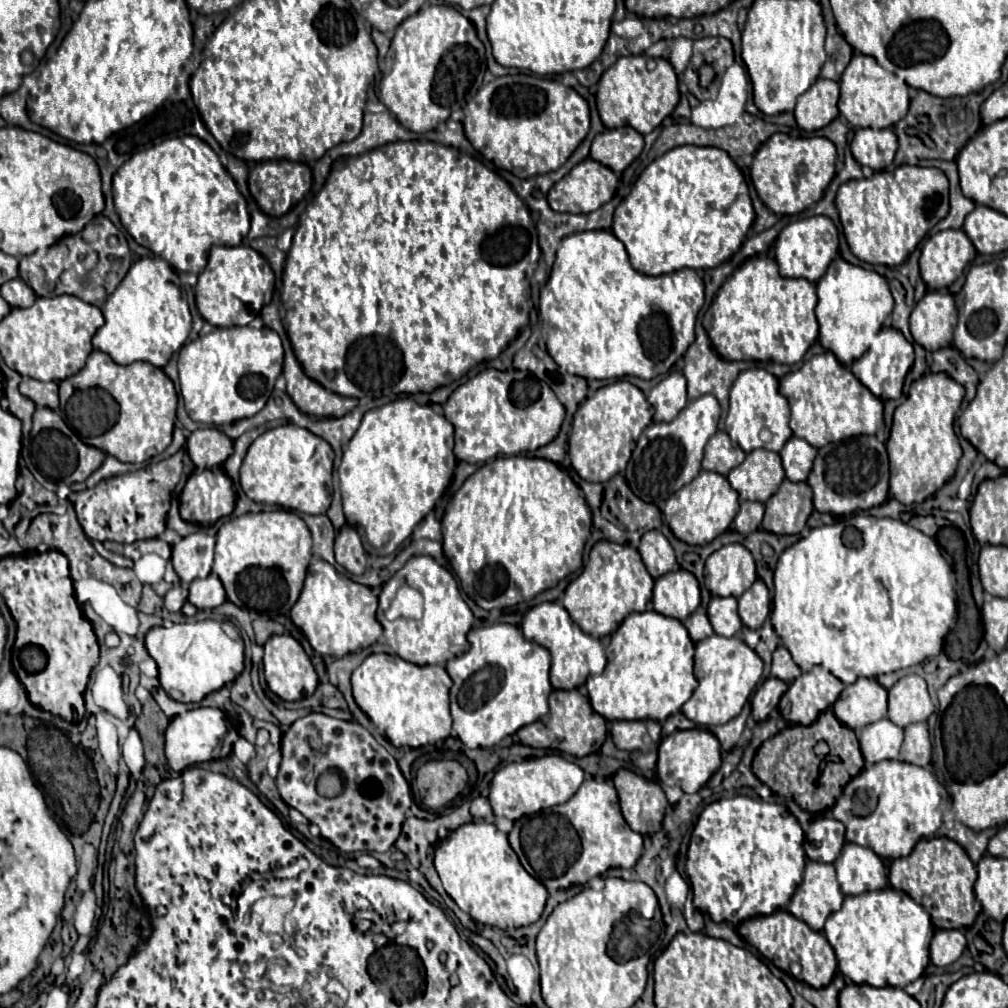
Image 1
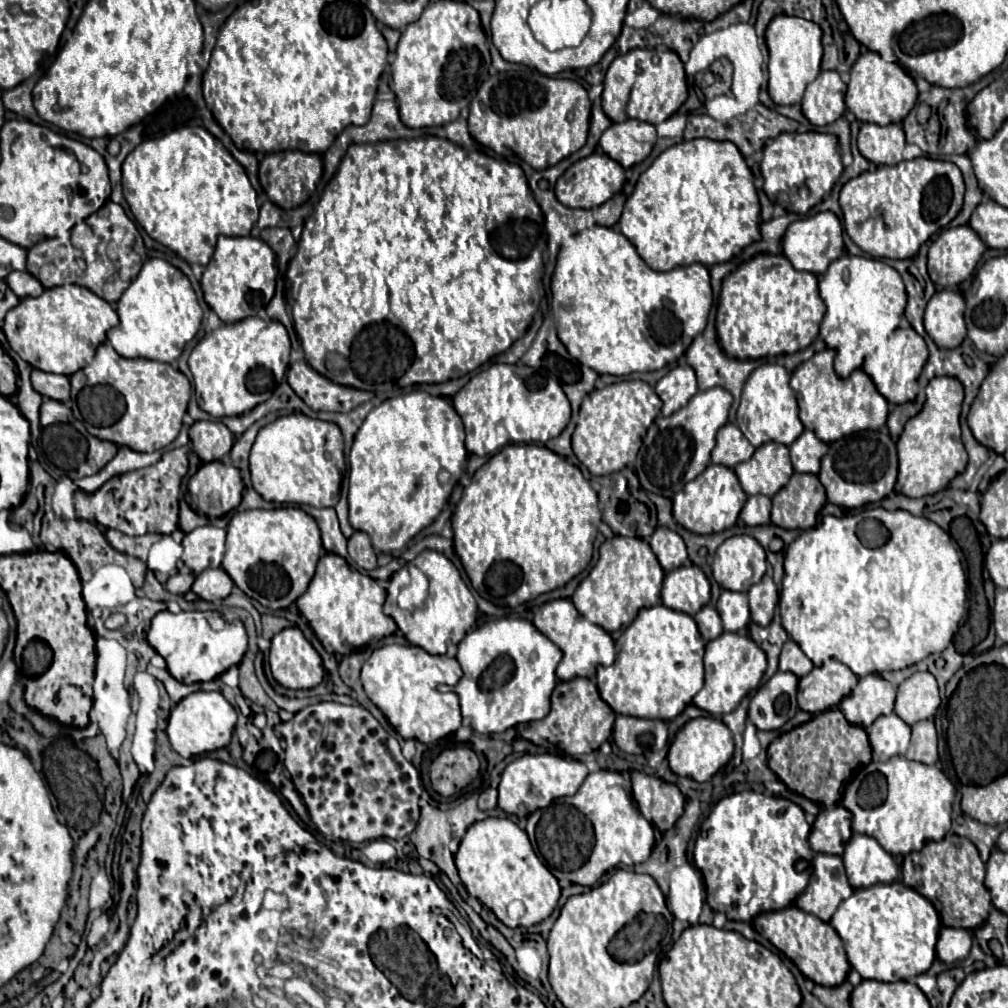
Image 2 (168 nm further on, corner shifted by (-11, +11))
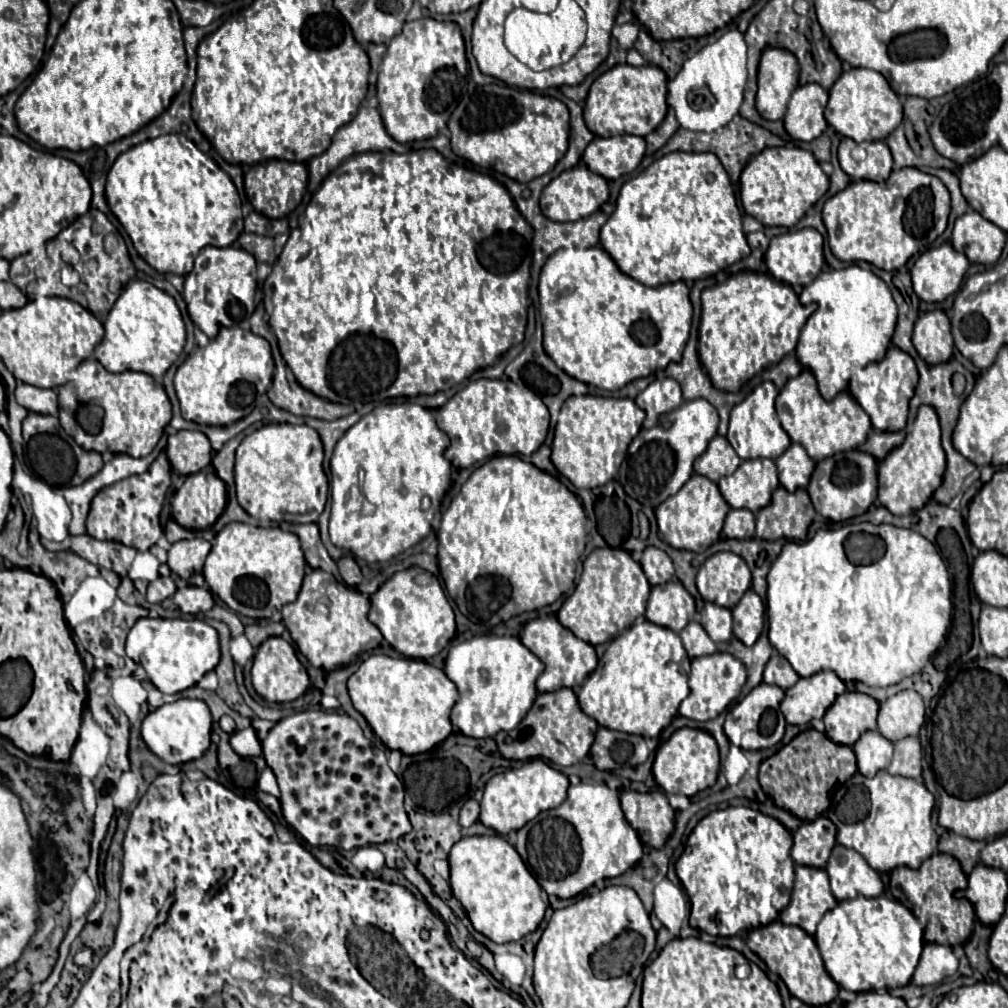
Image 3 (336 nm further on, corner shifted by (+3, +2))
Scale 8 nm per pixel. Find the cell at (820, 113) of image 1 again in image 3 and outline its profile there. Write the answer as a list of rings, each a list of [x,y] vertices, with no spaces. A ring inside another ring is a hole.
[[[804,84],[796,88],[784,116],[786,132],[794,140],[804,142],[818,138],[828,128],[828,122],[824,118],[826,102],[828,92],[820,84]]]

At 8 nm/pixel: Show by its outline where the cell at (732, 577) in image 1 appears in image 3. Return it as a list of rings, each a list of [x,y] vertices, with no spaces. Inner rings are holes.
[[[716,552],[698,570],[696,586],[704,600],[732,608],[750,588],[752,574],[742,556]]]

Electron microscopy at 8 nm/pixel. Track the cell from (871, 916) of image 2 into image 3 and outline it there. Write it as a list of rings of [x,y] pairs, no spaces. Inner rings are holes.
[[[886,896],[840,902],[818,924],[814,940],[820,948],[828,974],[848,992],[870,992],[906,986],[916,970],[924,930],[916,916],[896,900]]]

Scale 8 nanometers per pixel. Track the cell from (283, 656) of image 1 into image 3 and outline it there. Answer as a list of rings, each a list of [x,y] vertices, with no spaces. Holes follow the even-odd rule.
[[[274,636],[268,638],[264,644],[260,644],[260,648],[256,650],[256,658],[252,666],[252,686],[268,702],[292,702],[308,690],[310,678],[306,668],[298,660],[294,648],[284,638]]]

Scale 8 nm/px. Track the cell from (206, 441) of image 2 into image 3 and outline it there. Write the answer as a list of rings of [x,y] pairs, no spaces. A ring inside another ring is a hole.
[[[180,430],[168,438],[166,456],[172,468],[184,476],[206,468],[212,462],[212,454],[210,440],[200,430]]]

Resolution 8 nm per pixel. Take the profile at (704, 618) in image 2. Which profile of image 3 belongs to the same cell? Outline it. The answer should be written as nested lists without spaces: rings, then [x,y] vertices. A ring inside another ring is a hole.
[[[694,620],[688,622],[686,628],[680,630],[680,638],[682,638],[684,648],[690,654],[690,658],[696,658],[702,654],[714,654],[714,650],[716,650],[716,644],[710,640],[706,630]]]

